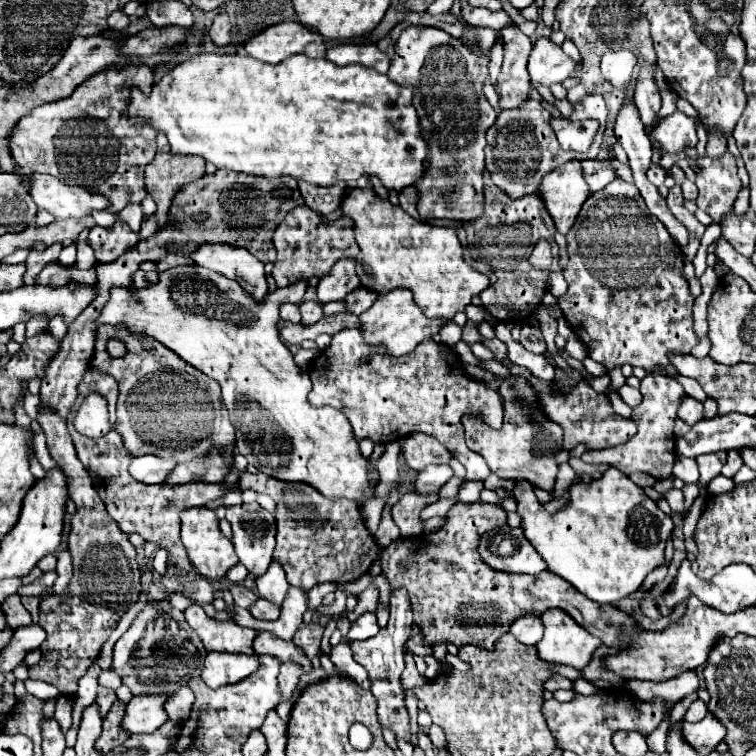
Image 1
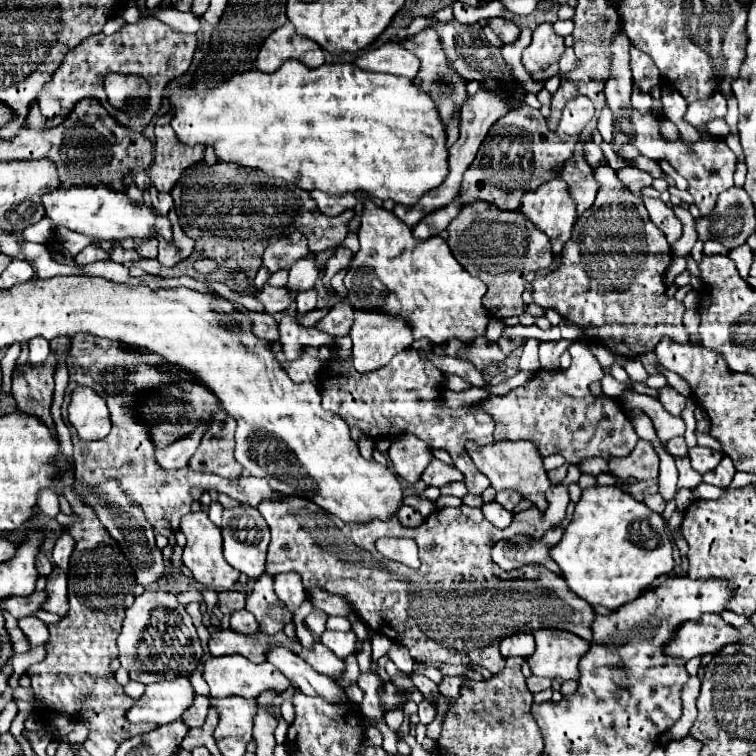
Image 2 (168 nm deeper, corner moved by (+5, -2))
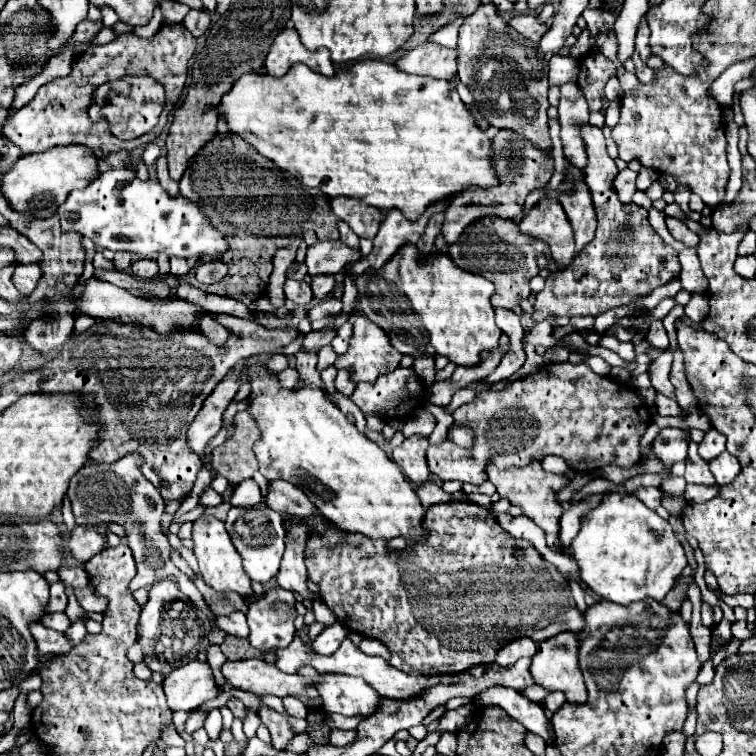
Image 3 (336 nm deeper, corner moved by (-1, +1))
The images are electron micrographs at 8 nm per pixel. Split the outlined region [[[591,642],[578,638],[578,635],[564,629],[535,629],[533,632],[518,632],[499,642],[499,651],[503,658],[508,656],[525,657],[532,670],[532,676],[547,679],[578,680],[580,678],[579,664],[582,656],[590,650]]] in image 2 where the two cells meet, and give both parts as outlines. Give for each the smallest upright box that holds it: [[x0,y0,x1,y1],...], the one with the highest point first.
[[527,629,591,680],[499,632,536,658]]

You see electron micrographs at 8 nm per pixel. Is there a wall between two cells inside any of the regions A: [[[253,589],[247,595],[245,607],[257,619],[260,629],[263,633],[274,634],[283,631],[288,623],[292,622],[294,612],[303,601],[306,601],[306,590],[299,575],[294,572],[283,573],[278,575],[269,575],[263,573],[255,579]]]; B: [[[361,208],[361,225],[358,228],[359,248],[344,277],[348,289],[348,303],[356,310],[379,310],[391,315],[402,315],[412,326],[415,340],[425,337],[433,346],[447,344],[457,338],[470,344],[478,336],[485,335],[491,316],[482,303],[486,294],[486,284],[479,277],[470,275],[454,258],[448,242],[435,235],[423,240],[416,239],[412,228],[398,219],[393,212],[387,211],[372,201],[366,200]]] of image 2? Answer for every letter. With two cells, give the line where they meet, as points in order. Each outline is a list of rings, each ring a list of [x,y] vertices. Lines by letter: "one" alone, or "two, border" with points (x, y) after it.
A: two, border (273, 576), (275, 594), (292, 615)
B: one

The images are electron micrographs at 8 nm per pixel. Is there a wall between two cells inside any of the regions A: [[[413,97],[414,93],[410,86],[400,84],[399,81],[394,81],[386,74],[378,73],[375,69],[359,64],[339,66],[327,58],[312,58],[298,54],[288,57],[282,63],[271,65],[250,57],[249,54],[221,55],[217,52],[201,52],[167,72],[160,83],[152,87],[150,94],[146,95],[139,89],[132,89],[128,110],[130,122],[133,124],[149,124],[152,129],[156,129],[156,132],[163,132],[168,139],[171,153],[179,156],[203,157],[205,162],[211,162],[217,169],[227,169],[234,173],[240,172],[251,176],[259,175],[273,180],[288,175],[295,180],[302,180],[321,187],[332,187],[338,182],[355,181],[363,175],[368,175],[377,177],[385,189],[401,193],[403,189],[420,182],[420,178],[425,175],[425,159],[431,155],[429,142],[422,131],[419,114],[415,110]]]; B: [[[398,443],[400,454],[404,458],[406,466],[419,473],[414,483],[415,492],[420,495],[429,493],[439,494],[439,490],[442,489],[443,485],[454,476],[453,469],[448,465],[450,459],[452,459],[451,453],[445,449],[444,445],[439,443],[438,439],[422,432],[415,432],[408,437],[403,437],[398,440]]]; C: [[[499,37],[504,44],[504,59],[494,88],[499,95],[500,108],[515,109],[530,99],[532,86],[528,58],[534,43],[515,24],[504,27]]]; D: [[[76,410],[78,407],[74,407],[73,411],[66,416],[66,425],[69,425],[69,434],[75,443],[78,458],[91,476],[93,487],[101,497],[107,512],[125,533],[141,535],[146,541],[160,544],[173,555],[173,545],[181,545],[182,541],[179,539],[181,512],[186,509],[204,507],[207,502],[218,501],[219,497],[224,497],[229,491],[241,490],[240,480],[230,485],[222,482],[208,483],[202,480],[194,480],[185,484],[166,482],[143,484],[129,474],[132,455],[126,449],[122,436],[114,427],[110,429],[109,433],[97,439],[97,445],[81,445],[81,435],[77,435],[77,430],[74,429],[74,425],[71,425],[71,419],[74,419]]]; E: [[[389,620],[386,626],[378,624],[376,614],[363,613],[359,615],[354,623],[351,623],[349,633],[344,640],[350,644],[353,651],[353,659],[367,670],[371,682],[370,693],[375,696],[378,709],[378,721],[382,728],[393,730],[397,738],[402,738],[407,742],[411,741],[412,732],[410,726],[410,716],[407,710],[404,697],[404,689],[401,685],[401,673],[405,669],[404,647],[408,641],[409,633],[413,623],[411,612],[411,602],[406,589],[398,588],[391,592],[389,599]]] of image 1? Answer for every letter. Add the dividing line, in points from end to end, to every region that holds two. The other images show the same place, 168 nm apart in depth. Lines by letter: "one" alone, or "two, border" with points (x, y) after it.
A: one
B: two, border (447, 464), (431, 463), (418, 472)
C: one
D: one
E: two, border (381, 627), (369, 638), (354, 640), (350, 644)

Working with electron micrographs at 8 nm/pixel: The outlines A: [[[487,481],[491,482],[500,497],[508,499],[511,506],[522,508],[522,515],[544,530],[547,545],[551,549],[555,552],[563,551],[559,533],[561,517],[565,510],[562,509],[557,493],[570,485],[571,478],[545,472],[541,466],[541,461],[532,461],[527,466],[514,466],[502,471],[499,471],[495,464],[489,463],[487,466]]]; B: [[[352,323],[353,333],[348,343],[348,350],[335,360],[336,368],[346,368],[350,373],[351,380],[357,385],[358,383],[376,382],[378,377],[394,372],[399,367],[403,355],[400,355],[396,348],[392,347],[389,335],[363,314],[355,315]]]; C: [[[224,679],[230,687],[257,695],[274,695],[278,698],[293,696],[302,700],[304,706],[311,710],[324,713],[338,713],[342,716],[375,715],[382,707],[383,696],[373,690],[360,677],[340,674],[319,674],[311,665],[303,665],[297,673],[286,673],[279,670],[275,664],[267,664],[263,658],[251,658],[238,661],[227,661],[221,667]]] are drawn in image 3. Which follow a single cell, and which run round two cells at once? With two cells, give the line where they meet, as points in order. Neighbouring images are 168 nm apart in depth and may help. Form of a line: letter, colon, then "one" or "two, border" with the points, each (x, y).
A: one
B: one
C: two, border (296, 673), (313, 677), (318, 682), (317, 688), (322, 700), (322, 709)

